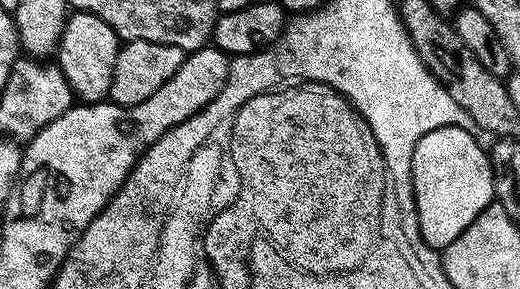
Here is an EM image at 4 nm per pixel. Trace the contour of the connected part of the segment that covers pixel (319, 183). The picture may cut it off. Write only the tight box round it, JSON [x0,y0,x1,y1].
[235,81,383,273]

